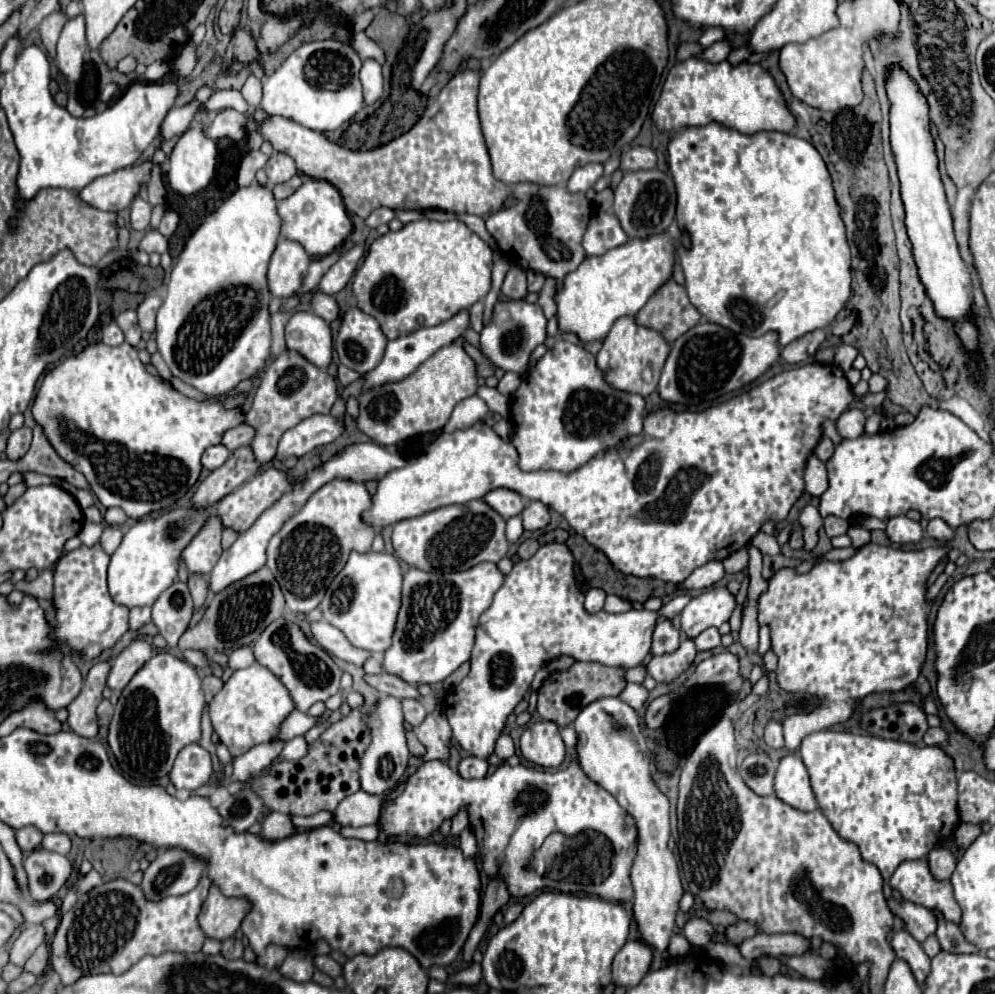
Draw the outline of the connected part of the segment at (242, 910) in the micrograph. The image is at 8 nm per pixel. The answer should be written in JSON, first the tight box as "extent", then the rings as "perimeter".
{"extent":[197,886,251,942],"perimeter":[[[211,886],[201,914],[197,916],[197,922],[207,938],[223,942],[239,930],[239,924],[249,912],[249,908],[251,904],[247,900],[225,898],[219,888]]]}

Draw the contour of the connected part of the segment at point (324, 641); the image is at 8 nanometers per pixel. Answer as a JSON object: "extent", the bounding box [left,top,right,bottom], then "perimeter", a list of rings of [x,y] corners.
{"extent":[311,620,373,666],"perimeter":[[[319,620],[319,622],[311,622],[311,634],[315,638],[315,642],[327,650],[329,654],[337,656],[339,660],[345,660],[345,662],[351,662],[355,666],[363,666],[367,658],[371,658],[373,654],[367,652],[367,650],[361,650],[361,648],[355,648],[343,632],[339,632],[335,626],[327,624],[325,620]]]}

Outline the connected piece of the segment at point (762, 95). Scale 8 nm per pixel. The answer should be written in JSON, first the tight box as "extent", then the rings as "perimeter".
{"extent":[653,58,795,134],"perimeter":[[[687,58],[669,70],[661,98],[653,110],[653,122],[661,132],[709,122],[719,122],[741,134],[761,130],[793,132],[795,128],[795,116],[789,112],[773,76],[761,64],[741,62],[739,66],[731,66],[727,60],[711,64],[701,58]]]}

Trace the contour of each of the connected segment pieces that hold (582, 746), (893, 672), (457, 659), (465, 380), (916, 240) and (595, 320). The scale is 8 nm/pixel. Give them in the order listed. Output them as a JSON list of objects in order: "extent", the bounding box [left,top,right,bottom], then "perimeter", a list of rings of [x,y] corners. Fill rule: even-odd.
[{"extent":[573,696,683,952],"perimeter":[[[607,696],[607,698],[599,698],[599,700],[587,704],[575,718],[573,726],[577,732],[577,756],[579,756],[581,768],[587,772],[587,776],[591,780],[595,780],[607,792],[611,792],[617,798],[617,802],[637,820],[639,850],[637,850],[637,856],[635,856],[633,868],[631,868],[631,880],[635,880],[633,882],[633,890],[635,890],[633,918],[637,922],[637,930],[639,930],[643,942],[657,948],[659,952],[663,952],[663,950],[667,950],[669,938],[675,928],[675,916],[679,912],[679,900],[683,896],[683,886],[681,886],[675,856],[667,848],[667,842],[669,842],[669,800],[659,792],[659,788],[655,788],[655,782],[651,780],[653,756],[649,754],[647,740],[645,740],[641,724],[639,724],[639,716],[629,704],[621,702],[619,698]]]},{"extent":[759,544,949,752],"perimeter":[[[865,544],[847,560],[823,560],[807,574],[795,574],[795,570],[783,568],[769,578],[769,590],[759,600],[759,624],[771,628],[773,652],[779,656],[777,682],[787,692],[811,692],[823,700],[815,712],[789,716],[783,722],[787,750],[795,752],[801,740],[811,732],[845,722],[859,698],[871,692],[903,690],[917,680],[927,654],[929,604],[925,604],[925,584],[947,550],[949,548],[925,548],[907,552],[891,546]]]},{"extent":[383,562,503,684],"perimeter":[[[483,562],[465,572],[451,572],[451,574],[421,572],[417,568],[411,568],[403,576],[403,604],[401,604],[397,628],[393,634],[393,644],[383,656],[385,672],[403,678],[409,684],[443,682],[463,662],[469,660],[471,648],[475,642],[475,628],[479,622],[479,614],[491,606],[493,594],[501,588],[501,584],[503,584],[503,574],[491,562]]]},{"extent":[355,344,477,446],"perimeter":[[[449,344],[439,348],[431,358],[427,358],[413,374],[403,378],[401,382],[389,382],[381,386],[373,386],[357,398],[359,416],[355,418],[357,428],[373,438],[375,442],[389,446],[403,442],[411,436],[441,430],[455,404],[473,396],[477,392],[475,364],[465,354],[461,344]]]},{"extent":[887,68,977,352],"perimeter":[[[893,68],[887,76],[887,96],[891,100],[891,148],[895,154],[899,180],[901,180],[901,198],[905,204],[905,224],[913,244],[915,264],[919,268],[919,278],[927,288],[929,298],[935,304],[935,310],[941,318],[949,318],[955,324],[963,346],[969,352],[977,350],[977,330],[969,322],[971,316],[971,278],[969,270],[959,254],[959,246],[953,234],[953,220],[945,190],[937,170],[937,156],[933,138],[929,134],[929,108],[927,100],[915,82],[899,68]]]},{"extent":[555,232,689,344],"perimeter":[[[679,232],[677,240],[667,234],[649,236],[647,240],[629,240],[625,246],[607,250],[601,256],[585,258],[577,270],[565,276],[563,286],[555,292],[559,330],[575,334],[583,344],[603,340],[617,318],[635,316],[649,300],[651,292],[671,278],[679,242],[689,244],[689,236]]]}]

